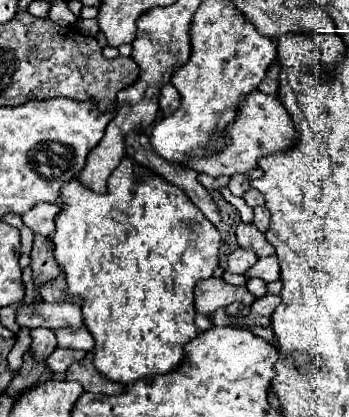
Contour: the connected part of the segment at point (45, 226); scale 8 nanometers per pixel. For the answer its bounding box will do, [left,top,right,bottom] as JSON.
[22,204,58,236]

